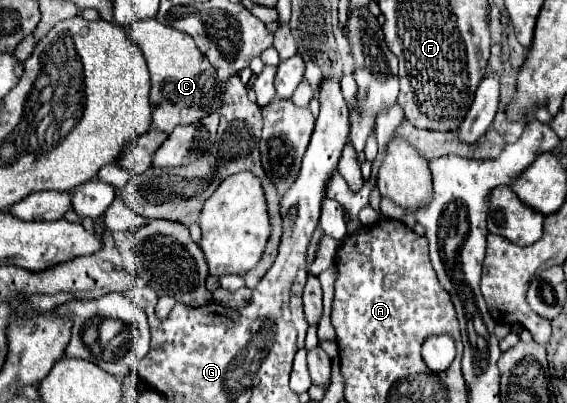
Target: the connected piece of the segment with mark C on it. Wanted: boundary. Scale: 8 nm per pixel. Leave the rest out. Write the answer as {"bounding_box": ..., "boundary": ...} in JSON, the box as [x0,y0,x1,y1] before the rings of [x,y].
{"bounding_box":[129,19,221,133],"boundary":[[[143,19],[129,27],[133,43],[141,49],[151,73],[151,127],[171,133],[177,125],[193,123],[221,107],[221,87],[209,59],[197,49],[193,37],[161,25],[157,19]]]}

